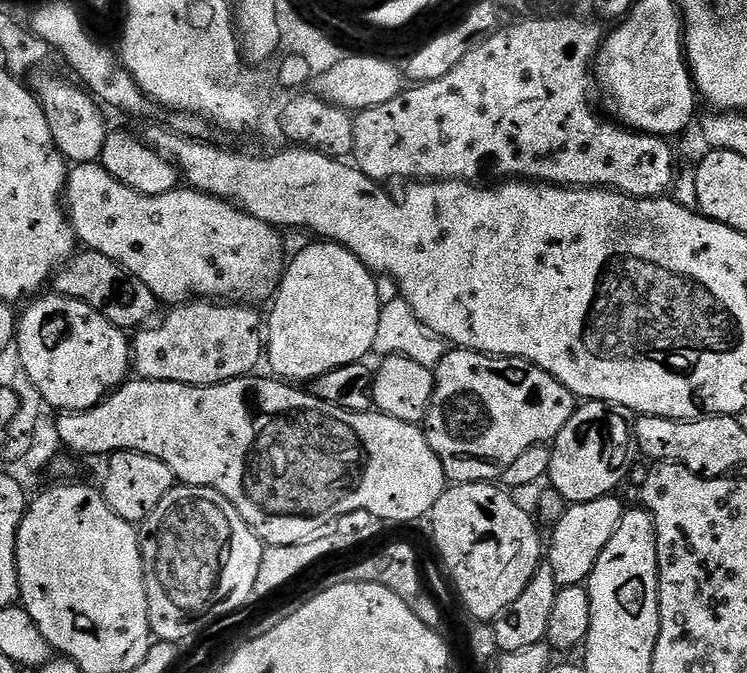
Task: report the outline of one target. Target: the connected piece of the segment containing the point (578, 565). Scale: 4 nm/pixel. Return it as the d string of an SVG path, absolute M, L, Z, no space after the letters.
M609 494L590 502L568 504L560 521L551 529L552 541L546 544L546 563L554 570L554 578L561 588L584 584L594 570L602 550L606 550L606 542L614 538L614 530L618 530L626 511L626 504L618 497Z

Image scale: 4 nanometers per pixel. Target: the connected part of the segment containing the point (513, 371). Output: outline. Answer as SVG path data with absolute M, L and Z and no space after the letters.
M453 347L434 369L436 381L430 398L428 414L422 421L434 454L442 462L445 477L452 484L496 482L503 477L506 466L515 462L526 450L547 445L570 422L578 407L578 398L558 378L546 374L538 366L519 356L487 356L484 352L470 352L467 348Z

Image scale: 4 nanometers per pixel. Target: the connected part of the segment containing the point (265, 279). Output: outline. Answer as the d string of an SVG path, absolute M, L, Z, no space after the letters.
M99 162L78 164L68 173L63 203L77 241L87 251L118 262L134 278L146 282L161 305L175 306L197 298L211 298L216 302L260 306L263 300L268 302L275 297L284 276L286 255L281 229L254 218L235 204L194 188L177 186L173 192L147 196L118 182Z

